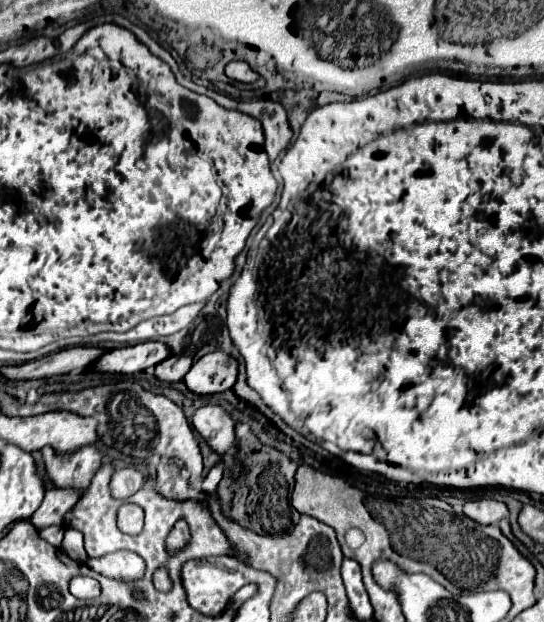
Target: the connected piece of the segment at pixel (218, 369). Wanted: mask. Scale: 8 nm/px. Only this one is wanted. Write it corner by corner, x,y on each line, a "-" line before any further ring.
217,350
195,360
191,370
185,374
183,382
189,392
207,396
229,390
235,384
235,378
237,362
231,356

